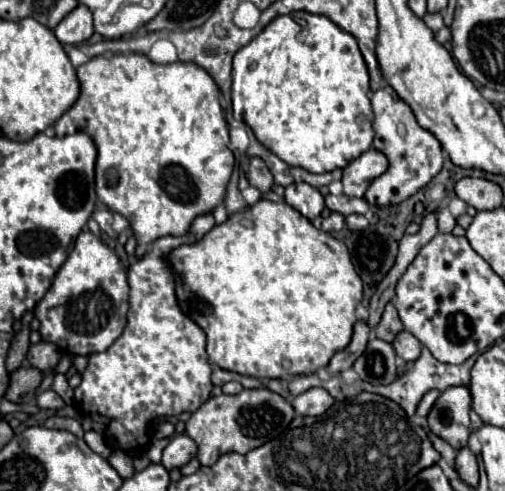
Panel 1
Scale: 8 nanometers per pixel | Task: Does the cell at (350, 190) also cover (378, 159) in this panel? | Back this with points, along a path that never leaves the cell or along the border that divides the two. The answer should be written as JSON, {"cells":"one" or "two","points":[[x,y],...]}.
{"cells":"one","points":[[347,183],[368,161]]}

